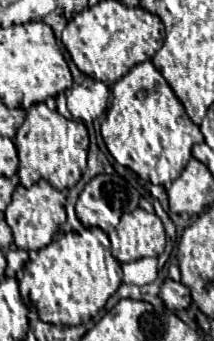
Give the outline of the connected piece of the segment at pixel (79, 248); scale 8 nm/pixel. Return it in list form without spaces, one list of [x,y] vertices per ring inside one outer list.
[[[85,229],[81,234],[76,231],[68,231],[68,233],[60,231],[48,247],[40,249],[24,265],[22,279],[18,281],[24,303],[32,307],[42,321],[52,325],[86,325],[94,315],[98,315],[98,311],[106,305],[108,297],[119,288],[121,283],[120,263],[90,229]]]

